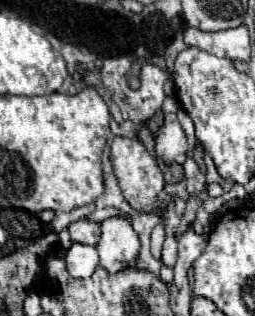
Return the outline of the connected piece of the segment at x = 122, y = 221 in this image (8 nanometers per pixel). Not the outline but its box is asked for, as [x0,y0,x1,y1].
[97,216,139,272]

